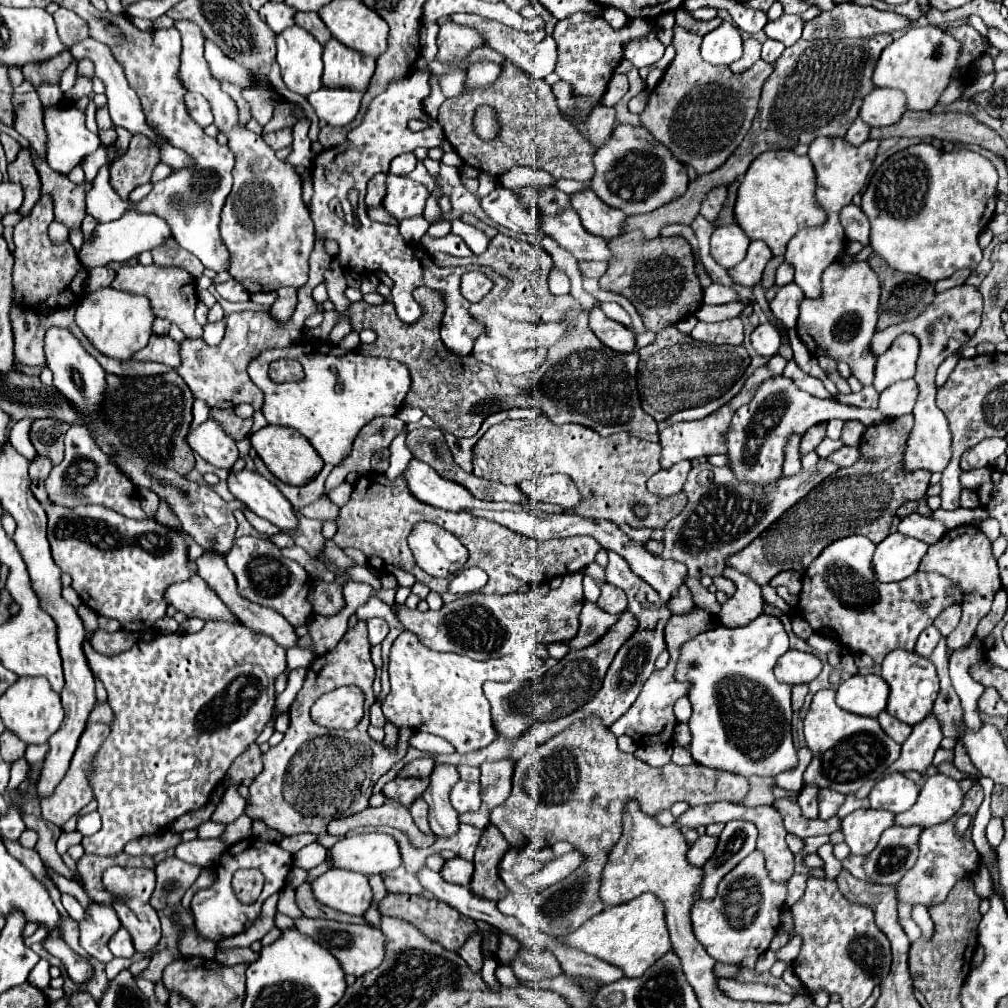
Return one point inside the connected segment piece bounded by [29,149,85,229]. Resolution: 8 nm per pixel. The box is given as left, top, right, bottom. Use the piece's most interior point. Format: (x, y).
(69, 198)

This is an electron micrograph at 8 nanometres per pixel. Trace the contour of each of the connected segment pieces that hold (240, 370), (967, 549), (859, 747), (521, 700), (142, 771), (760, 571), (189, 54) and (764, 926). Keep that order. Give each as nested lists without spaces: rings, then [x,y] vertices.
[[[309,271],[309,281],[297,291],[299,303],[289,323],[275,321],[267,311],[261,313],[243,311],[243,313],[231,313],[227,317],[227,333],[221,339],[221,343],[215,347],[205,345],[203,339],[181,341],[181,367],[175,371],[189,385],[195,399],[205,399],[209,407],[217,407],[217,409],[237,407],[241,403],[251,403],[255,409],[261,409],[263,391],[247,375],[247,365],[255,359],[257,353],[261,353],[267,347],[287,347],[303,341],[303,333],[301,333],[303,319],[315,313],[315,301],[311,301],[311,277],[321,277],[321,275]]]
[[[961,525],[943,535],[943,539],[935,545],[929,547],[925,559],[921,561],[923,571],[937,571],[937,573],[949,573],[949,577],[961,587],[965,595],[963,607],[963,617],[957,625],[957,629],[947,637],[947,655],[971,645],[971,639],[975,635],[977,623],[989,613],[991,603],[995,593],[1001,589],[1001,579],[999,579],[999,569],[997,561],[991,553],[991,541],[985,537],[985,533],[977,525]]]
[[[823,689],[813,695],[811,709],[805,717],[805,741],[813,751],[813,761],[805,771],[805,785],[827,787],[843,795],[855,793],[867,779],[877,779],[891,763],[897,761],[901,751],[901,745],[893,743],[893,739],[881,731],[877,719],[837,707],[833,689]]]
[[[623,611],[617,623],[609,627],[609,631],[603,635],[603,639],[599,639],[597,643],[585,649],[569,651],[537,683],[519,685],[519,683],[487,681],[485,697],[491,703],[491,715],[493,715],[497,733],[509,739],[517,739],[537,719],[557,719],[561,715],[567,715],[569,711],[575,711],[577,707],[581,707],[581,703],[587,703],[601,689],[601,679],[605,677],[605,671],[609,669],[609,663],[613,661],[613,655],[617,655],[619,647],[635,633],[635,629],[637,629],[635,615],[631,611]]]
[[[207,621],[195,635],[156,635],[151,643],[139,641],[119,655],[101,655],[87,641],[83,653],[93,675],[107,689],[107,703],[115,713],[111,733],[95,759],[91,785],[99,803],[103,827],[81,845],[85,853],[113,857],[127,841],[155,835],[177,817],[201,809],[211,791],[225,779],[231,763],[261,735],[273,713],[273,683],[285,671],[285,649],[269,635],[255,633],[241,623]]]
[[[903,415],[901,419],[897,419],[897,423],[901,423],[901,427],[867,427],[867,431],[861,439],[861,451],[865,451],[865,455],[869,455],[869,459],[861,459],[861,463],[855,463],[847,469],[839,469],[833,475],[829,475],[827,479],[823,479],[813,491],[809,491],[809,495],[805,495],[789,511],[785,511],[785,515],[781,515],[781,519],[777,519],[767,531],[763,531],[757,539],[753,539],[745,549],[727,557],[725,561],[729,563],[729,567],[735,567],[737,571],[749,575],[757,585],[767,585],[781,571],[793,569],[793,571],[805,573],[809,563],[829,543],[833,543],[841,537],[865,535],[875,545],[881,543],[889,535],[889,527],[895,517],[895,511],[905,501],[915,501],[915,499],[925,497],[925,491],[929,487],[929,477],[931,477],[929,471],[911,471],[911,473],[903,475],[901,465],[887,465],[887,461],[893,463],[893,461],[901,459],[903,443],[907,441],[907,433],[913,427],[913,415]]]
[[[175,21],[175,27],[183,39],[177,77],[187,91],[199,91],[207,97],[213,107],[215,125],[229,137],[229,147],[235,153],[233,191],[221,211],[221,239],[229,251],[229,273],[249,293],[269,293],[285,285],[299,289],[307,281],[307,259],[315,245],[313,221],[301,199],[301,179],[295,167],[279,161],[259,135],[239,127],[235,101],[221,91],[203,57],[205,37],[201,29],[191,21]]]
[[[753,851],[717,885],[717,895],[711,901],[697,901],[691,909],[693,933],[705,951],[721,963],[741,963],[745,957],[759,957],[769,949],[769,943],[779,931],[779,915],[787,897],[787,883],[775,883],[765,869],[761,851]]]

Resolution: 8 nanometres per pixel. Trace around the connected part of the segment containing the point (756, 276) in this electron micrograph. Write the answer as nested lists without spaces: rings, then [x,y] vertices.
[[[751,241],[747,257],[739,265],[729,269],[729,273],[735,279],[735,283],[753,287],[761,279],[761,273],[763,273],[769,259],[771,259],[769,247],[763,241]]]

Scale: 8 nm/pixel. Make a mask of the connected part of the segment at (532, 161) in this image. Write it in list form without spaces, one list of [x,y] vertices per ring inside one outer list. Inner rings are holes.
[[[505,67],[497,81],[485,89],[473,89],[463,97],[447,99],[439,107],[437,123],[443,127],[445,137],[463,159],[465,165],[471,165],[479,171],[485,171],[499,177],[515,165],[535,167],[551,173],[555,179],[577,179],[591,181],[595,175],[593,155],[597,147],[577,129],[575,123],[569,123],[557,107],[557,99],[551,91],[551,85],[537,81],[519,67]],[[481,103],[493,105],[501,123],[501,133],[493,143],[483,143],[473,135],[473,111]]]

